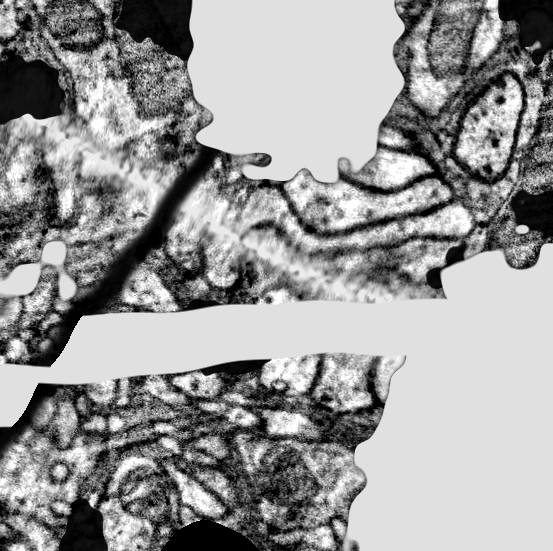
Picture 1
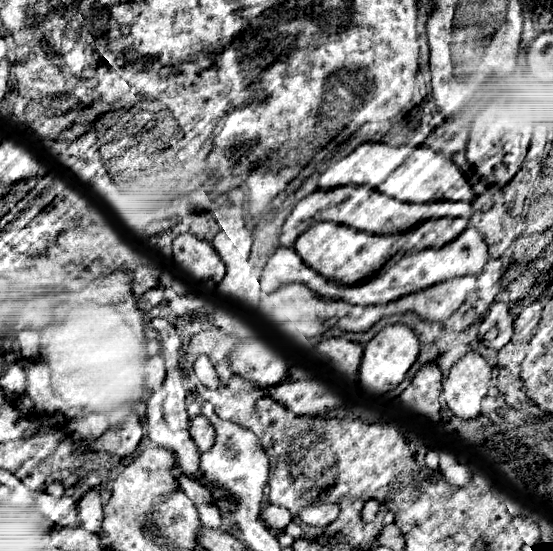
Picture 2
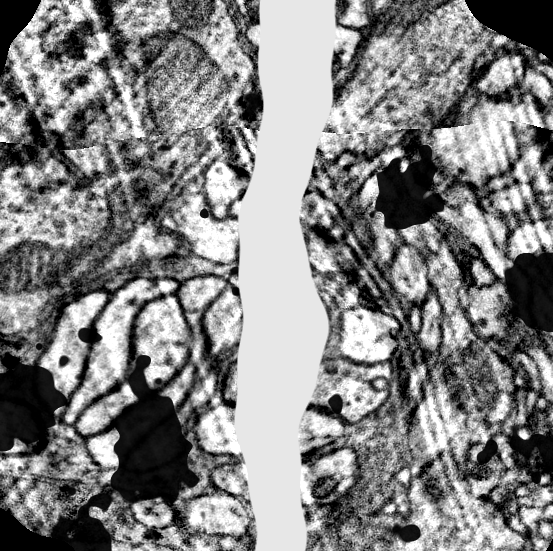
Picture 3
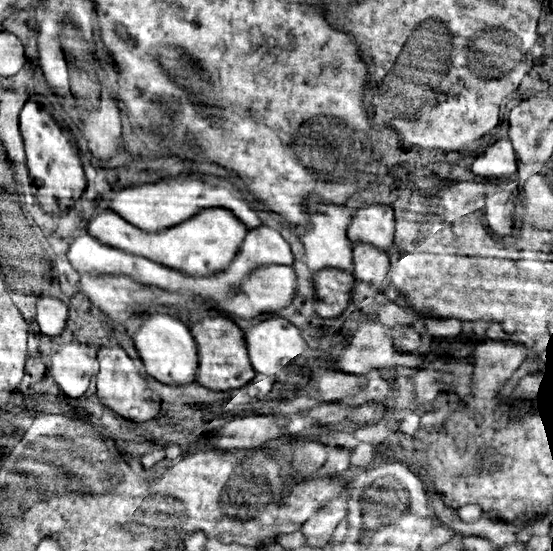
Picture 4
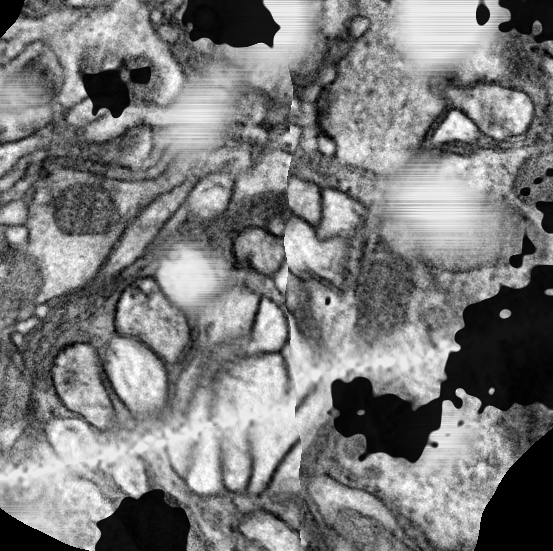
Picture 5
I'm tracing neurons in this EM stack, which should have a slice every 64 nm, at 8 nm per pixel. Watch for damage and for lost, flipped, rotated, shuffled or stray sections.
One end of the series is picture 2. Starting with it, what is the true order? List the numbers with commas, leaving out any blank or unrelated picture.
2, 3, 5, 1, 4

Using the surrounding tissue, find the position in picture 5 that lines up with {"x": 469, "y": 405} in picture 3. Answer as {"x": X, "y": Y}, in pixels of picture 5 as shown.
{"x": 64, "y": 223}

